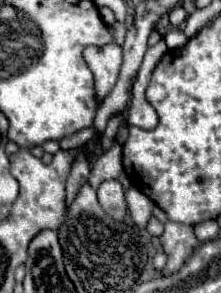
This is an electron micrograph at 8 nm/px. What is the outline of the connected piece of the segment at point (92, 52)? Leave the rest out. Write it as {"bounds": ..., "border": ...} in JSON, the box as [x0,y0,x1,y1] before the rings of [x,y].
{"bounds":[83,43,121,101],"border":[[[115,43],[105,47],[87,47],[83,57],[95,75],[95,97],[97,101],[103,101],[117,81],[121,69],[121,47]]]}

